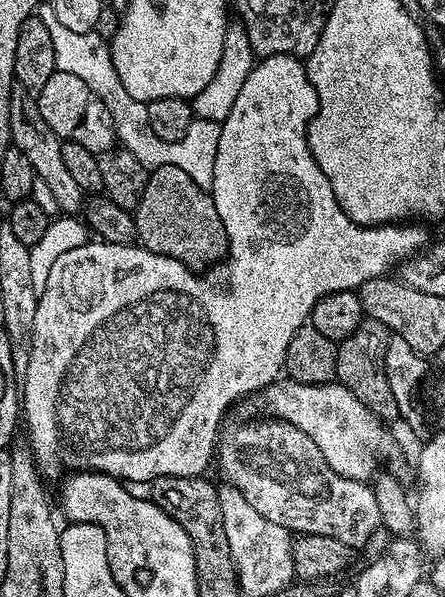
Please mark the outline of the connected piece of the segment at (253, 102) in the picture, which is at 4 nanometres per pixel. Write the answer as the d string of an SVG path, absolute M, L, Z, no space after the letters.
M273 54L270 58L261 58L247 80L243 80L243 88L231 107L231 116L221 123L219 148L215 152L211 193L225 225L225 232L229 235L227 260L202 276L188 270L183 264L162 260L155 252L145 249L141 254L129 254L129 278L113 278L113 286L105 286L105 242L97 240L97 286L89 286L89 294L49 294L46 290L40 291L35 308L33 347L29 353L27 372L23 375L23 426L29 429L28 445L33 451L38 470L46 479L55 477L61 466L70 466L73 472L109 474L129 484L149 484L155 478L166 478L168 474L176 478L204 475L209 461L215 458L221 410L227 409L229 402L236 398L251 393L253 386L264 388L278 381L285 364L287 344L291 344L291 336L295 336L300 326L310 321L318 300L324 294L339 293L341 290L356 291L367 280L388 275L396 262L397 266L426 249L425 234L417 224L361 226L351 220L347 212L343 212L327 176L323 176L309 147L309 124L316 114L317 93L309 79L306 63L292 54Z

